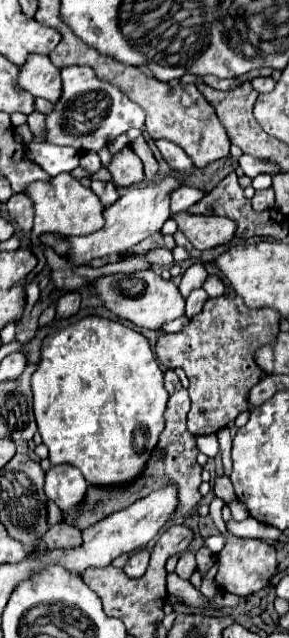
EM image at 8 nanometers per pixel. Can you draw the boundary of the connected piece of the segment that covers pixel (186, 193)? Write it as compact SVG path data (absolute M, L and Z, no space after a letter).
M179 187L171 193L171 213L187 211L193 203L197 203L205 193L195 187Z

